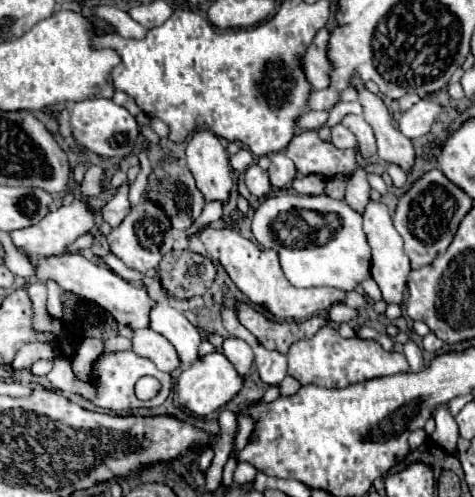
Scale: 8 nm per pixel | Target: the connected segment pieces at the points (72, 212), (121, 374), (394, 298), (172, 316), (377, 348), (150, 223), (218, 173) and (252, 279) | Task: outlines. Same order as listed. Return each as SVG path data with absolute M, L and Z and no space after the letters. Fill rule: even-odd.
M75 199L71 205L63 205L57 211L51 211L41 219L41 223L25 229L11 231L11 241L17 247L17 251L29 255L29 257L51 257L63 253L67 245L71 245L79 235L91 231L93 227L93 211L89 211L89 205L85 199Z
M121 351L121 353L107 353L107 355L101 355L97 361L95 361L95 369L93 369L93 375L95 375L95 385L97 385L97 397L93 399L95 405L103 407L103 409L111 409L111 411L131 411L131 409L137 409L137 407L159 407L169 391L171 391L171 377L169 373L163 373L159 371L149 359L145 357L139 357L135 355L133 351ZM143 375L151 375L155 379L159 379L161 383L161 391L157 397L149 399L149 401L139 401L135 397L135 383L137 379L141 379Z
M369 201L369 205L365 207L365 213L363 213L363 229L365 229L367 241L369 241L371 251L373 251L371 277L377 281L377 285L379 285L379 289L383 293L383 301L401 303L405 283L407 283L407 273L411 271L411 267L409 267L407 255L403 253L403 239L397 233L397 229L393 227L393 221L391 221L391 217L387 213L387 207L383 203Z
M159 301L157 307L151 309L151 325L153 331L161 333L177 351L181 363L189 365L199 359L201 335L195 325L189 323L185 315L167 305L167 301Z
M331 325L321 327L321 331L311 339L293 343L287 353L287 359L291 377L295 377L301 385L313 383L319 387L347 387L373 377L409 371L409 363L403 353L385 351L375 339L361 339L361 337L343 339Z
M143 197L139 205L131 207L129 215L121 221L121 225L113 227L107 235L111 253L117 255L129 269L135 269L139 273L147 273L149 269L155 269L161 261L161 257L171 251L173 247L173 227L169 223L169 217L165 215L163 207L151 201L149 197Z
M197 131L187 143L187 167L205 201L229 201L233 187L231 165L225 147L211 131Z
M205 227L199 233L199 239L203 241L205 249L211 253L211 257L217 257L217 261L223 265L223 269L229 273L233 283L247 295L247 299L253 305L263 307L277 319L309 319L317 315L319 311L329 309L335 303L345 303L345 291L333 289L333 287L317 287L317 289L297 289L293 287L279 265L277 251L261 249L259 245L251 243L249 239L241 237L239 233L231 229L211 229Z

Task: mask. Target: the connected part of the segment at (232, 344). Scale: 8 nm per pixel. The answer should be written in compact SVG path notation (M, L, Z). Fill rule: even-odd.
M235 337L225 339L223 355L233 363L233 367L237 369L237 373L241 377L245 377L249 373L249 369L253 365L253 351L251 351L251 347L245 341L235 339Z

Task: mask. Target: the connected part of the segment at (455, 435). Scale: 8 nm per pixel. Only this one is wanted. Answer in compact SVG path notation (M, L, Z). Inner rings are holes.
M439 407L435 411L435 423L437 423L437 429L433 431L431 439L443 447L445 451L449 453L455 453L455 447L457 447L457 439L459 439L459 431L457 431L457 423L455 419L449 415L447 407Z

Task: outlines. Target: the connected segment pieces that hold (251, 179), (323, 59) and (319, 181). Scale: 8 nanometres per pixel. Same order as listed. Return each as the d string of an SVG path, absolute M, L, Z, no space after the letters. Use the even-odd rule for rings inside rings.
M255 163L249 165L247 171L245 171L245 185L247 185L247 189L249 189L255 197L259 197L259 199L263 199L263 197L267 197L267 195L271 193L271 183L269 183L267 171L261 169L261 167L255 165Z
M321 29L309 43L305 55L301 57L301 69L305 71L305 77L309 79L311 87L325 89L329 85L329 71L331 63L327 59L327 39L329 31Z
M307 175L307 177L297 177L293 181L295 191L311 191L311 193L323 193L325 189L325 177L323 175Z

